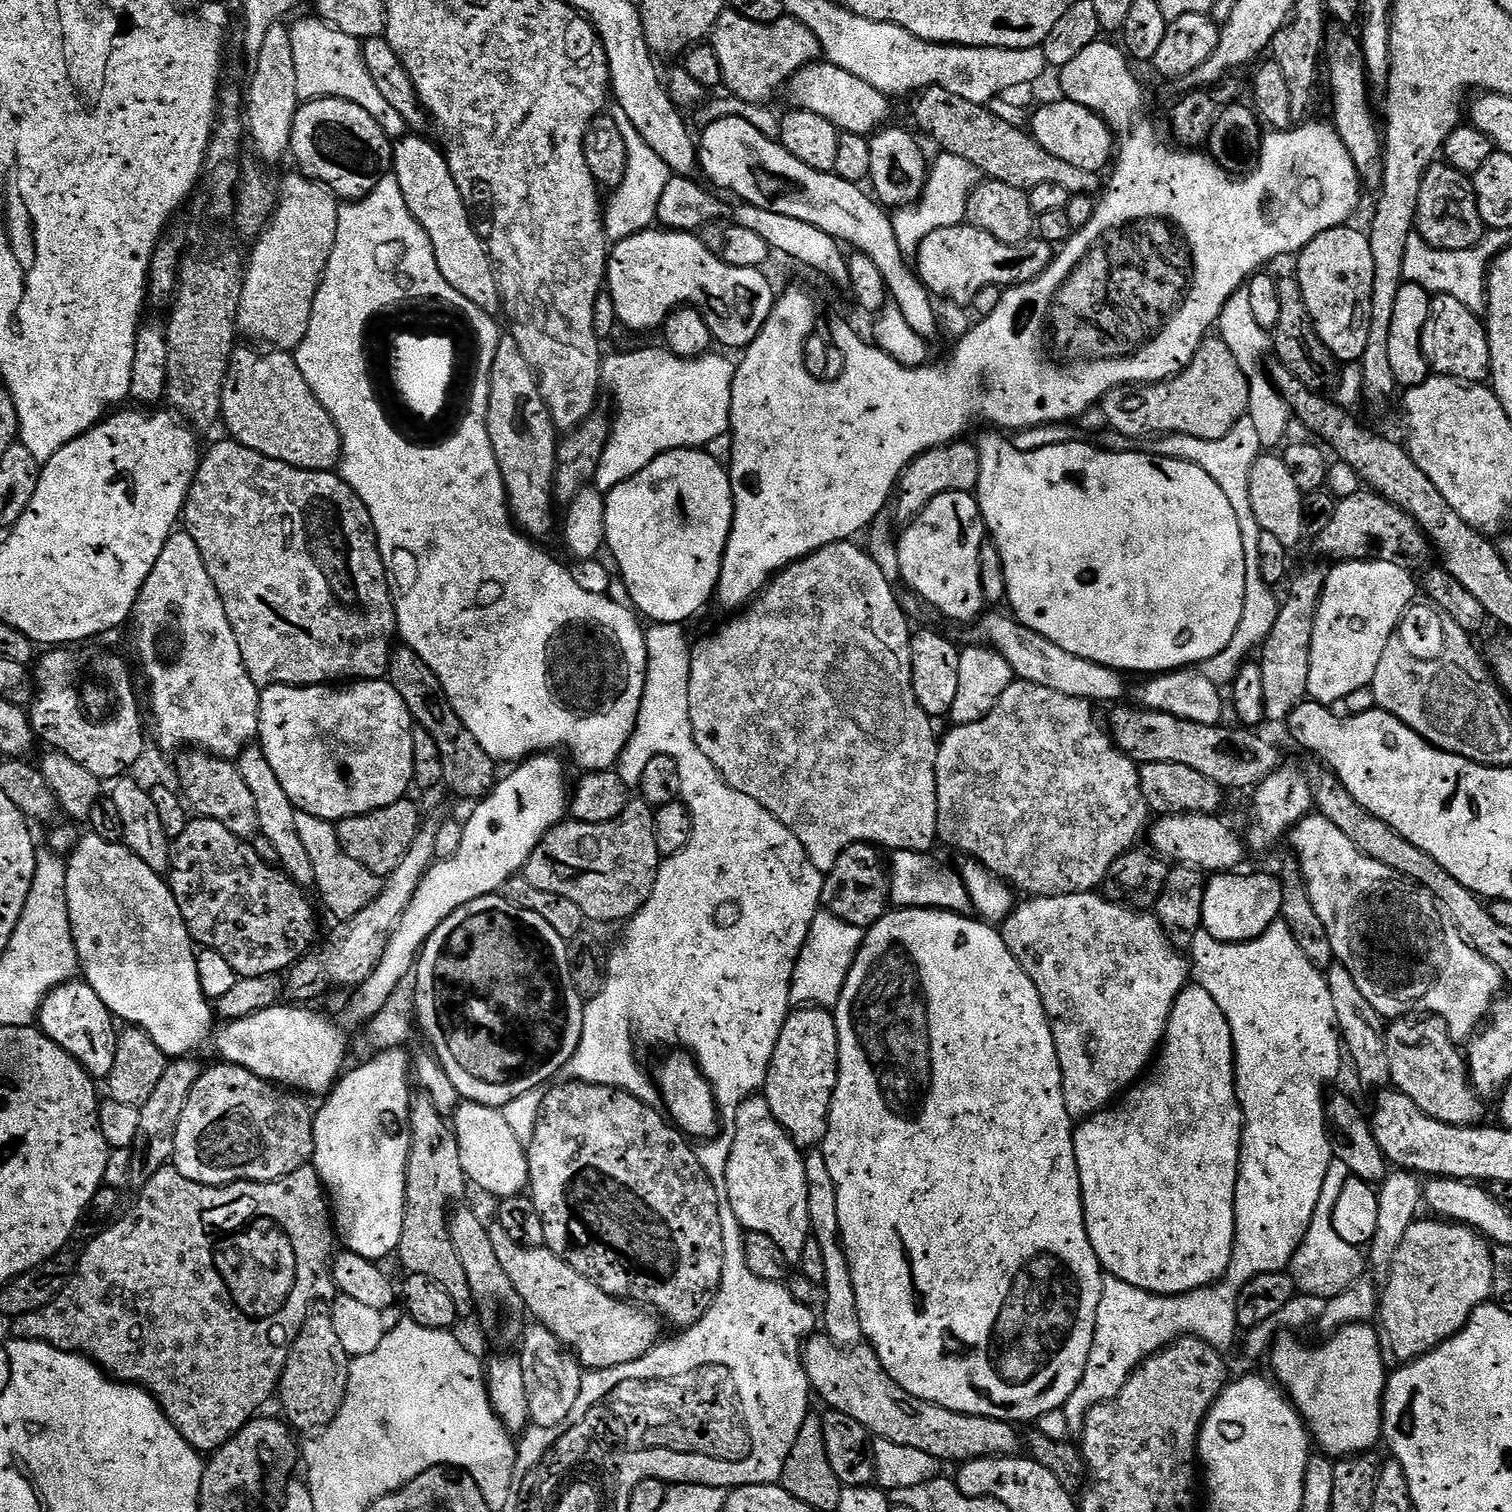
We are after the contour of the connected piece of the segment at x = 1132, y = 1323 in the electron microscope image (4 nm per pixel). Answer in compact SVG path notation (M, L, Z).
M1281 919L1272 923L1271 926L1269 926L1268 929L1266 929L1266 931L1260 936L1254 936L1252 939L1244 940L1240 944L1223 944L1221 940L1215 940L1215 938L1213 938L1209 932L1205 932L1203 930L1197 932L1195 936L1191 937L1190 944L1192 944L1190 968L1194 973L1194 980L1196 978L1195 983L1199 985L1199 987L1204 988L1206 990L1206 994L1210 994L1210 998L1214 998L1214 1002L1218 1002L1218 1007L1222 1009L1222 1014L1226 1014L1226 1022L1230 1026L1230 1034L1232 1035L1232 1049L1236 1055L1236 1097L1240 1099L1240 1108L1244 1112L1244 1137L1240 1143L1240 1173L1238 1174L1238 1182L1236 1183L1236 1245L1232 1248L1232 1261L1230 1262L1227 1272L1225 1272L1224 1276L1220 1280L1216 1281L1215 1284L1206 1288L1199 1288L1193 1292L1183 1292L1183 1294L1180 1296L1156 1296L1153 1294L1153 1292L1147 1292L1141 1288L1130 1286L1126 1282L1122 1282L1116 1276L1108 1276L1104 1281L1102 1298L1098 1302L1098 1318L1096 1319L1096 1329L1094 1330L1094 1342L1090 1346L1090 1358L1086 1362L1086 1370L1084 1371L1082 1382L1076 1387L1074 1394L1068 1399L1068 1403L1064 1405L1063 1409L1051 1411L1050 1414L1041 1416L1037 1421L1037 1429L1040 1432L1046 1434L1046 1436L1052 1441L1062 1441L1067 1439L1069 1437L1068 1428L1073 1432L1073 1434L1079 1433L1084 1427L1084 1415L1088 1413L1093 1406L1099 1404L1102 1400L1110 1400L1113 1396L1116 1396L1118 1394L1118 1390L1122 1390L1122 1386L1126 1386L1126 1382L1132 1377L1133 1372L1135 1372L1145 1360L1149 1360L1151 1356L1156 1355L1157 1352L1161 1352L1162 1349L1167 1348L1169 1344L1172 1344L1176 1340L1180 1339L1181 1336L1196 1336L1202 1342L1206 1342L1210 1346L1214 1346L1216 1349L1218 1349L1218 1351L1221 1352L1221 1354L1228 1354L1228 1351L1230 1351L1232 1348L1232 1343L1234 1343L1236 1340L1236 1332L1238 1333L1238 1325L1236 1323L1236 1303L1238 1302L1238 1294L1246 1286L1246 1282L1250 1282L1258 1274L1266 1274L1267 1272L1283 1272L1289 1267L1289 1265L1291 1265L1294 1254L1300 1249L1301 1242L1304 1241L1304 1235L1310 1226L1313 1214L1316 1213L1317 1208L1321 1207L1322 1200L1320 1200L1320 1195L1322 1195L1324 1192L1324 1179L1326 1179L1328 1176L1328 1167L1333 1167L1334 1164L1334 1157L1332 1155L1332 1141L1329 1137L1328 1125L1326 1123L1326 1091L1324 1092L1324 1083L1326 1083L1327 1080L1334 1079L1335 1076L1340 1072L1340 1056L1342 1060L1342 1041L1340 1039L1340 1029L1336 1027L1336 1011L1334 1010L1333 999L1331 998L1330 990L1328 989L1328 981L1326 979L1325 973L1308 960L1306 954L1304 954L1299 948L1298 942L1295 941L1294 934L1291 933L1287 925L1285 925Z

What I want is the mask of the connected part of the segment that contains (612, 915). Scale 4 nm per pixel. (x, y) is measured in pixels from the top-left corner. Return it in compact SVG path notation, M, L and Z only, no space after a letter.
M636 798L617 817L605 824L583 824L561 822L544 836L544 841L534 850L527 864L522 869L524 879L534 886L534 890L547 890L550 894L562 894L570 898L574 906L582 910L585 921L621 920L627 922L650 898L662 857L658 842L654 842L654 812L643 800Z

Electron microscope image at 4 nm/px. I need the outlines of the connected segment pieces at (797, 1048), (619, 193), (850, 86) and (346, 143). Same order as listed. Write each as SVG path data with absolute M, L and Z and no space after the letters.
M811 1006L789 1011L778 1046L774 1046L762 1095L797 1148L812 1150L823 1145L839 1073L840 1047L835 1015L829 1009Z
M623 114L617 115L615 121L616 129L622 136L622 142L626 144L626 178L622 178L620 187L609 195L612 196L609 200L607 197L606 209L602 214L604 232L612 242L649 231L657 223L656 215L662 190L666 190L666 182L674 175L666 166L666 162L662 162L662 158L658 158L658 154L654 154L654 150L650 150L646 142L642 142L642 134L634 130L632 123Z
M830 62L808 64L795 73L786 85L788 100L793 109L810 110L814 114L822 114L826 122L830 122L840 132L849 132L859 136L871 137L889 123L892 116L893 101L883 96L874 86L862 82L862 78L854 78L847 70L838 70Z
M310 100L299 105L294 114L292 126L292 143L290 149L291 159L296 159L296 164L301 173L318 184L332 191L332 195L344 202L355 202L366 198L382 182L382 178L392 172L393 141L378 126L362 106L354 106L349 100Z

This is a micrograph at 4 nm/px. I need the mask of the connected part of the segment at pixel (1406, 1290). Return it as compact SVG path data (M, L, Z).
M1439 1218L1421 1219L1419 1222L1414 1222L1406 1230L1406 1234L1402 1238L1402 1242L1398 1246L1398 1250L1392 1259L1391 1268L1387 1269L1386 1276L1388 1276L1388 1285L1382 1288L1382 1295L1378 1300L1378 1321L1379 1327L1382 1329L1383 1339L1392 1347L1392 1352L1397 1356L1397 1361L1407 1362L1409 1360L1417 1360L1419 1356L1424 1356L1427 1352L1431 1352L1433 1348L1448 1340L1455 1332L1459 1332L1464 1324L1470 1318L1470 1314L1480 1304L1489 1303L1490 1297L1493 1295L1492 1290L1492 1248L1482 1239L1479 1232L1474 1228L1468 1227L1466 1224L1457 1224L1455 1222L1445 1222Z

